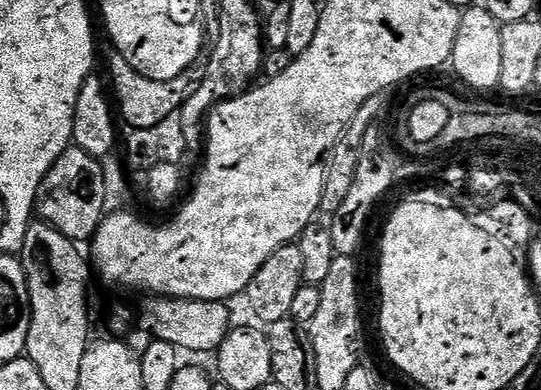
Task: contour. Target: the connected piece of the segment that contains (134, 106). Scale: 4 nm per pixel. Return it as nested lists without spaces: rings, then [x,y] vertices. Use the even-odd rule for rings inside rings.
[[[113,51],[111,55],[112,57],[108,60],[108,68],[112,71],[112,84],[116,87],[114,100],[118,105],[119,115],[122,120],[122,115],[124,115],[129,129],[146,128],[149,126],[150,120],[152,124],[164,124],[168,118],[179,113],[184,103],[202,87],[214,67],[213,57],[201,54],[178,78],[152,81],[150,78],[138,74],[138,70],[134,70],[134,66],[130,66],[130,62],[126,62],[126,58],[122,58],[120,52]],[[148,108],[152,108],[152,118],[150,119],[148,119]]]

